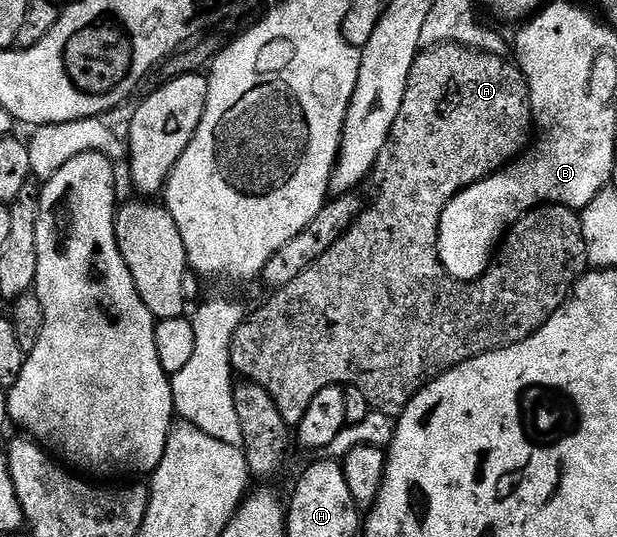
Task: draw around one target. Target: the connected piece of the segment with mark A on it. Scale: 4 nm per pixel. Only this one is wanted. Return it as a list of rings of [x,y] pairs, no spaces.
[[[444,44],[422,48],[413,60],[409,86],[403,95],[403,105],[399,107],[399,115],[389,132],[389,142],[383,147],[379,159],[373,165],[371,174],[372,180],[377,180],[377,194],[373,202],[368,202],[367,207],[362,208],[353,226],[344,233],[336,243],[311,267],[307,267],[299,275],[299,279],[291,279],[287,287],[276,290],[273,297],[266,305],[258,307],[254,313],[250,312],[241,326],[235,331],[235,339],[231,343],[231,363],[234,374],[240,375],[244,380],[253,381],[262,385],[275,399],[275,405],[279,407],[279,415],[283,415],[285,424],[296,427],[307,415],[315,395],[327,387],[336,385],[355,386],[366,396],[370,410],[396,419],[406,409],[410,399],[421,390],[428,381],[466,362],[467,359],[475,359],[484,353],[490,353],[496,349],[506,349],[508,345],[519,343],[527,339],[535,331],[559,311],[561,304],[572,294],[577,280],[585,276],[590,268],[589,256],[587,255],[587,243],[583,239],[583,227],[576,209],[568,209],[565,205],[538,205],[537,208],[525,214],[520,221],[513,224],[513,228],[505,234],[499,248],[495,253],[495,260],[490,264],[489,270],[477,281],[460,281],[455,279],[444,267],[437,254],[437,232],[443,211],[447,203],[460,189],[465,189],[475,182],[481,181],[484,177],[491,176],[498,169],[517,160],[525,152],[535,133],[535,118],[529,88],[521,70],[517,68],[512,60],[504,56],[486,53],[480,49],[471,49],[468,45]]]

